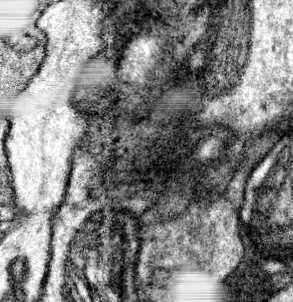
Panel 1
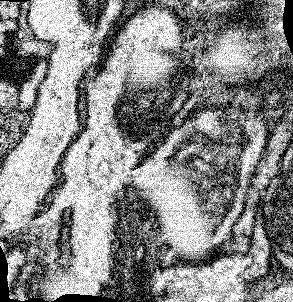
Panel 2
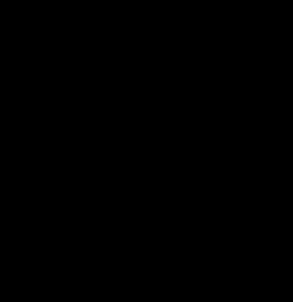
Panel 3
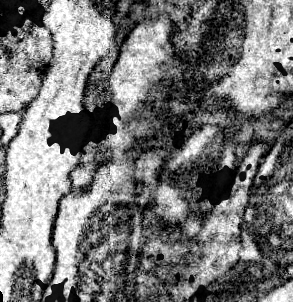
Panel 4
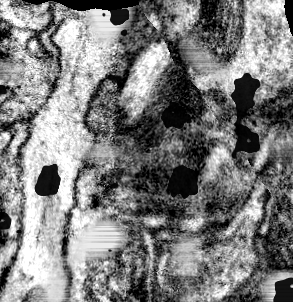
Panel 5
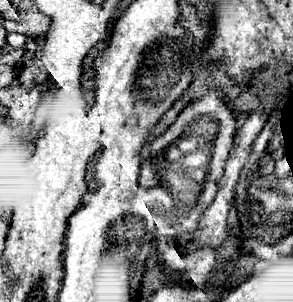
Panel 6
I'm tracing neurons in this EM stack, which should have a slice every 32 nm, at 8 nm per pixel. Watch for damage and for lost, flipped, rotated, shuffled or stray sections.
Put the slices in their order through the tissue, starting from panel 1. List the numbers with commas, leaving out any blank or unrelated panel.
1, 5, 4, 6, 2

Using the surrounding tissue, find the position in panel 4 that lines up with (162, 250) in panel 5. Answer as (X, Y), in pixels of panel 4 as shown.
(147, 233)

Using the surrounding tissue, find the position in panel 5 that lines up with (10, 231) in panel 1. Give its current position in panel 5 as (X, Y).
(20, 255)

